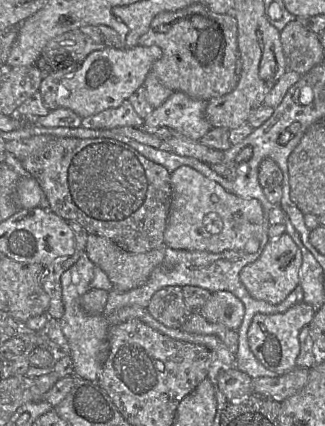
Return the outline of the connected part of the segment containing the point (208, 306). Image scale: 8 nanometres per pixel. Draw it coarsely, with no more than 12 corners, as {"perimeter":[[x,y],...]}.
{"perimeter":[[233,293],[211,294],[199,312],[237,331],[244,305]]}

